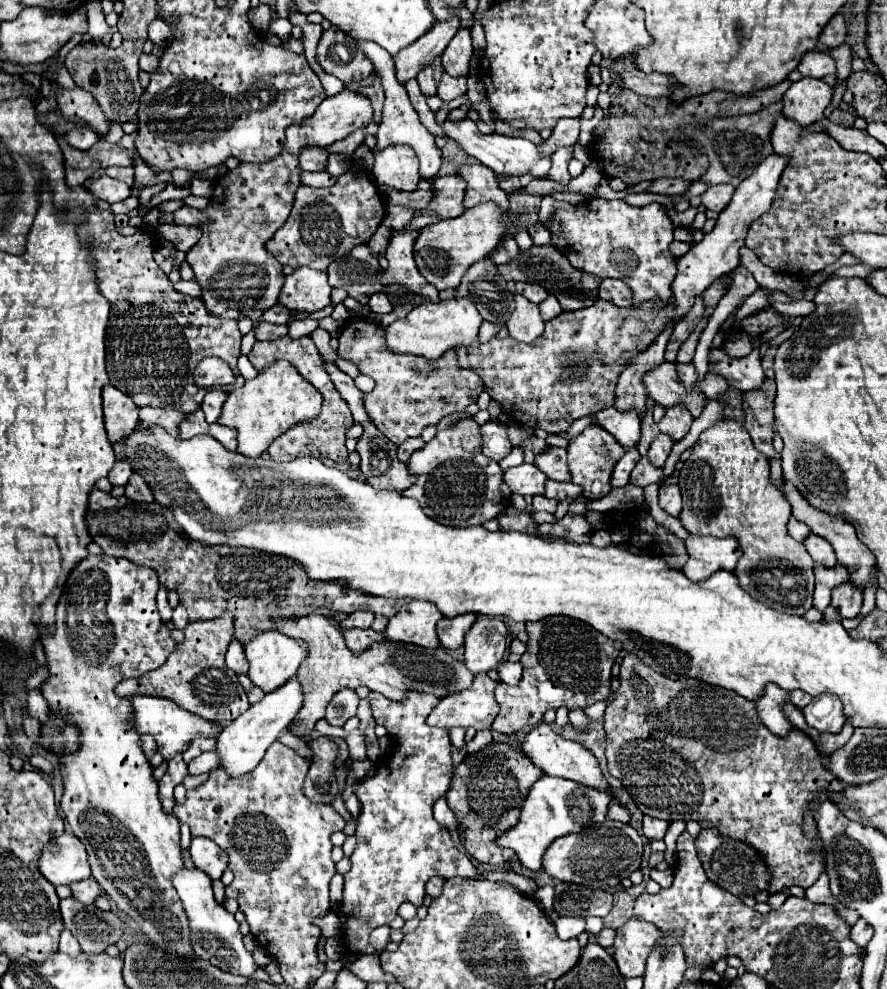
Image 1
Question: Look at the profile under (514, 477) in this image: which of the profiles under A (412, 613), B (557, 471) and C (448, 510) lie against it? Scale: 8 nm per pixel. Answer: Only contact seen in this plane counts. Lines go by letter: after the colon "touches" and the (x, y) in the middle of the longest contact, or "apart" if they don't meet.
A: apart
B: touches (541, 470)
C: touches (506, 483)

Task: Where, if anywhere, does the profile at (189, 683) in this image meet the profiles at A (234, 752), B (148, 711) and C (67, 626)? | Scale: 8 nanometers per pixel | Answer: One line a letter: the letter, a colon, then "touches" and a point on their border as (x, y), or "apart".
A: touches (238, 715)
B: touches (180, 706)
C: touches (141, 676)

